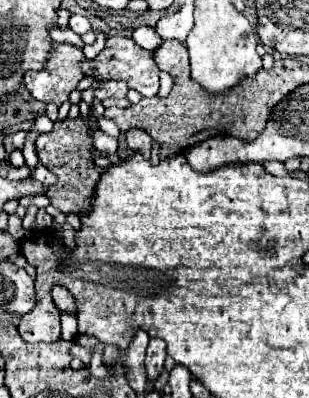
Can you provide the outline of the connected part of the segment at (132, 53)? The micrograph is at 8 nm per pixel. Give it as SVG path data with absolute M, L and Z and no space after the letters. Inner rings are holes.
M108 36L106 48L94 58L94 60L82 60L82 72L84 76L90 76L94 80L124 80L128 88L140 92L142 96L156 96L160 82L158 82L158 66L152 58L152 52L140 48L132 38L128 36Z

